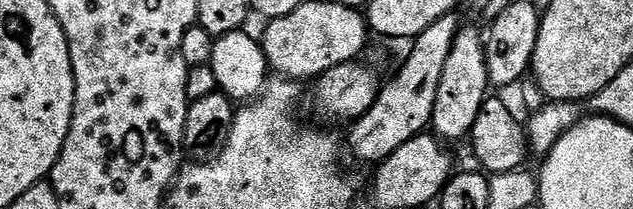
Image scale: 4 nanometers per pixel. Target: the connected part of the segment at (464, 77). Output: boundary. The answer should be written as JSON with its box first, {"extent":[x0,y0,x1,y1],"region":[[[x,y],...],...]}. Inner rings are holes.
{"extent":[430,26,490,140],"region":[[[461,26],[456,34],[450,57],[446,57],[446,69],[442,69],[442,85],[438,85],[438,97],[434,101],[434,113],[430,124],[431,130],[441,140],[460,139],[469,134],[478,121],[478,113],[485,99],[490,95],[486,53],[484,52],[485,36],[476,27]]]}

